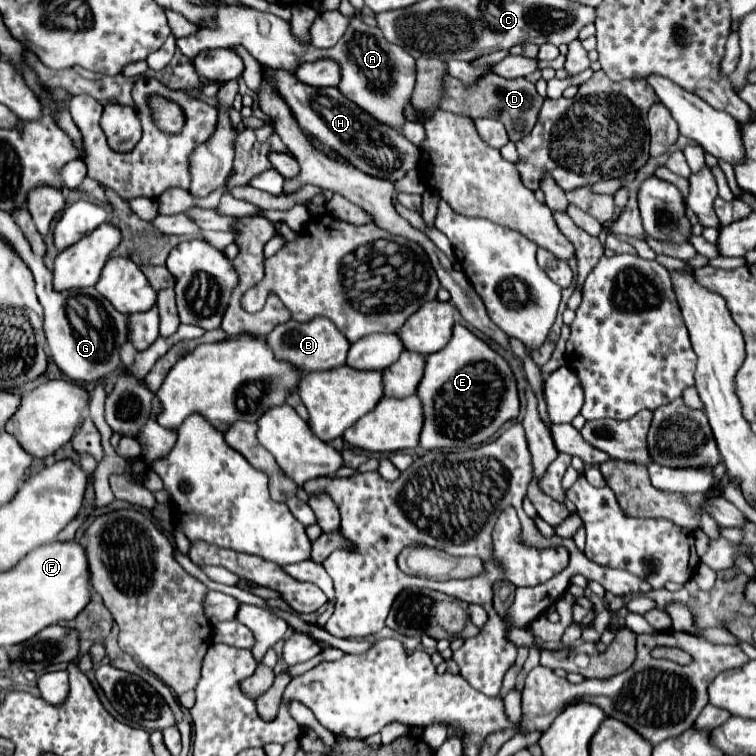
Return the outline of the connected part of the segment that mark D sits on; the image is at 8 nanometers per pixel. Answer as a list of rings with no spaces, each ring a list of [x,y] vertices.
[[[495,73],[485,75],[479,79],[479,83],[475,87],[465,87],[461,85],[461,81],[447,77],[447,87],[445,87],[445,95],[441,101],[441,107],[445,111],[453,111],[453,113],[467,113],[473,119],[479,117],[491,117],[497,119],[505,125],[507,135],[513,143],[517,143],[519,139],[523,139],[527,133],[531,133],[531,129],[535,127],[535,121],[539,117],[539,109],[543,105],[543,97],[535,91],[535,85],[529,83],[527,79],[519,77],[519,79],[503,79]]]

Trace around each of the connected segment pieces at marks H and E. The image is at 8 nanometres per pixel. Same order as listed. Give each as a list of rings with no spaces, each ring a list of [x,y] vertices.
[[[273,69],[271,73],[275,73],[275,89],[279,89],[279,97],[287,101],[287,107],[291,109],[299,127],[305,133],[317,137],[325,147],[337,151],[359,171],[373,177],[397,181],[405,177],[409,169],[417,169],[421,157],[419,149],[411,141],[407,141],[399,131],[381,125],[379,121],[363,113],[355,103],[347,101],[337,87],[317,89],[303,85],[301,81],[297,81],[293,73],[285,69]]]
[[[463,325],[453,327],[453,335],[447,347],[427,357],[423,381],[419,381],[419,389],[415,391],[415,395],[421,399],[425,417],[419,437],[419,447],[423,449],[465,449],[471,445],[481,445],[491,439],[505,421],[517,419],[519,415],[517,387],[507,361]]]

